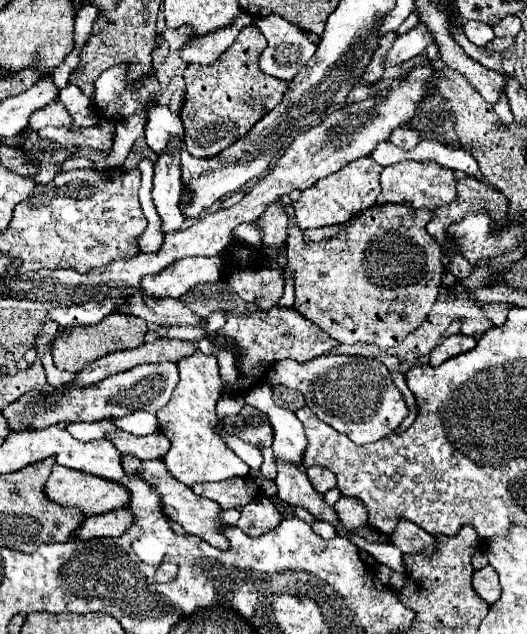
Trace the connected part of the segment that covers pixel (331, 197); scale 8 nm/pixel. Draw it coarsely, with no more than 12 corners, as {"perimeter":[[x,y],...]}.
{"perimeter":[[371,156],[318,180],[294,204],[302,230],[336,226],[376,204]]}

